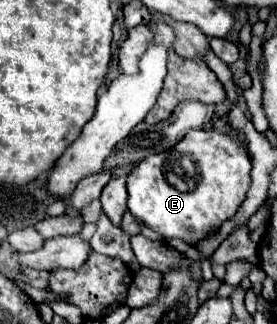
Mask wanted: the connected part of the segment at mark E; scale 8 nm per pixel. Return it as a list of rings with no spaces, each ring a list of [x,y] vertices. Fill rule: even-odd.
[[[198,128],[190,130],[174,148],[152,154],[146,160],[142,160],[128,176],[128,210],[142,220],[148,228],[158,232],[162,240],[184,240],[186,244],[198,244],[206,236],[214,232],[214,228],[220,228],[222,222],[230,220],[240,204],[246,198],[246,192],[250,190],[252,178],[250,178],[250,156],[246,156],[248,150],[238,140],[238,136],[218,132],[214,128]]]

